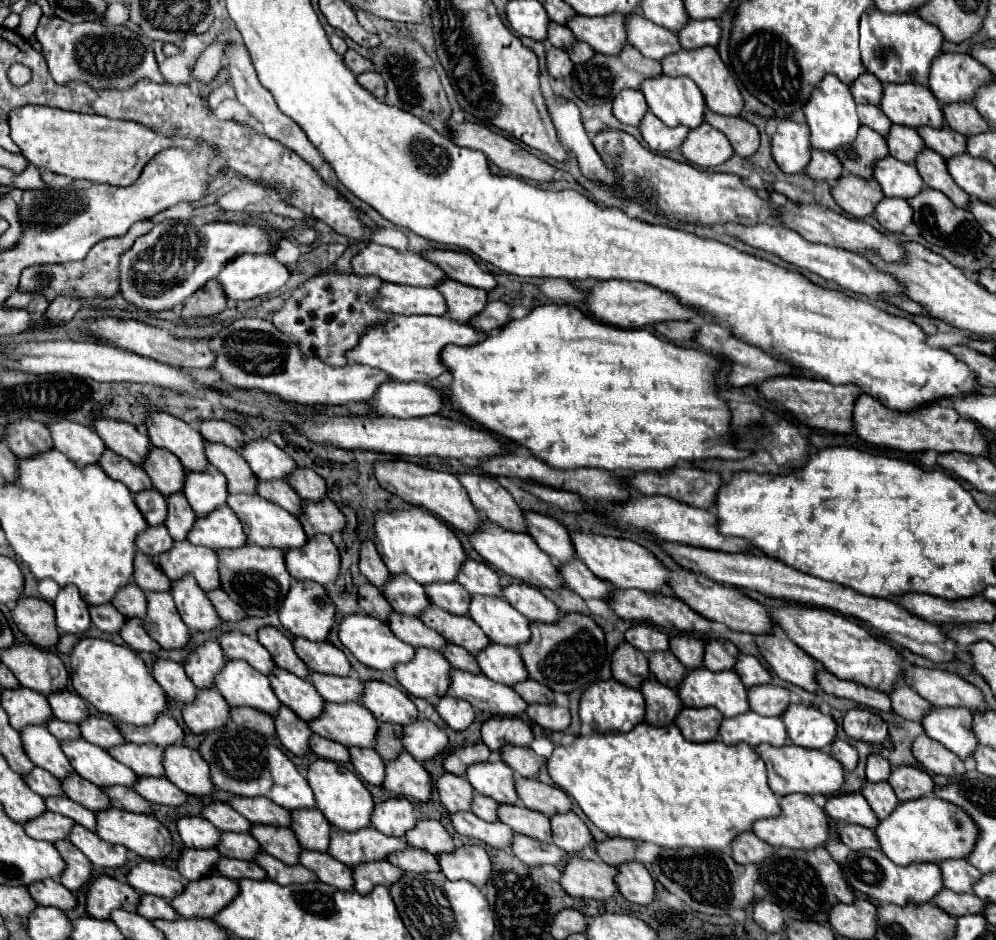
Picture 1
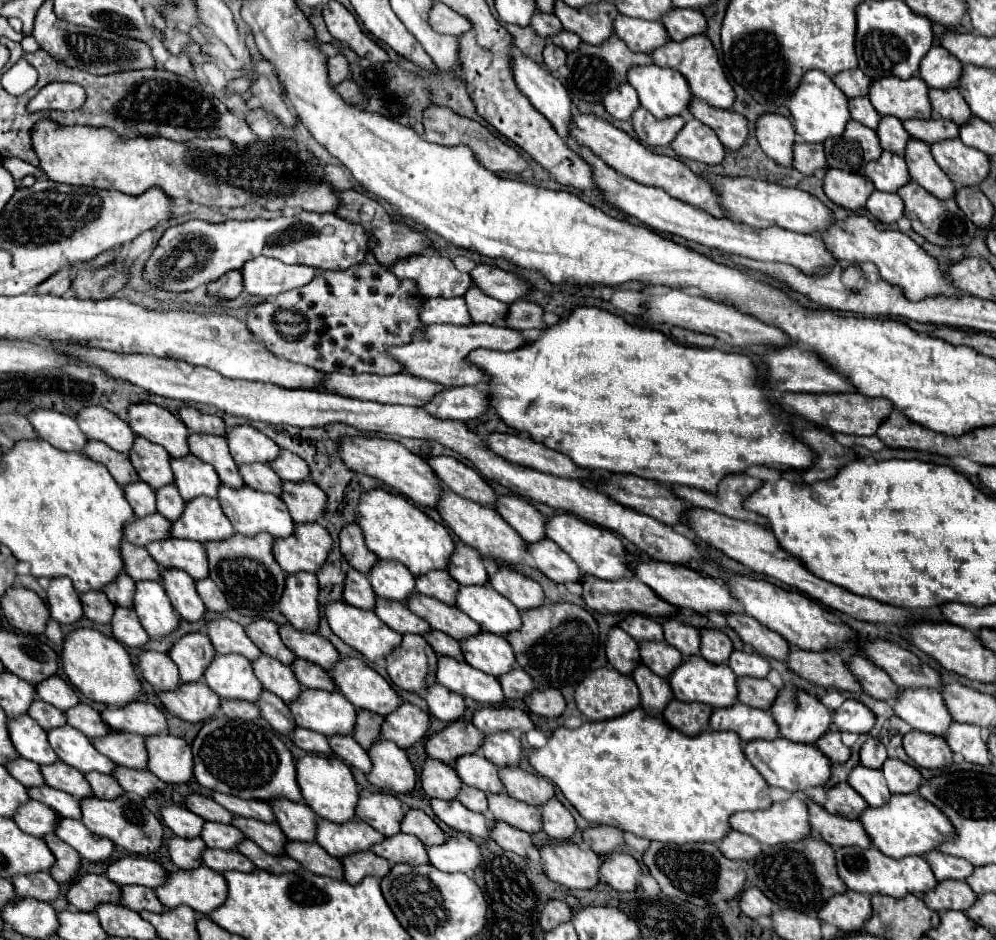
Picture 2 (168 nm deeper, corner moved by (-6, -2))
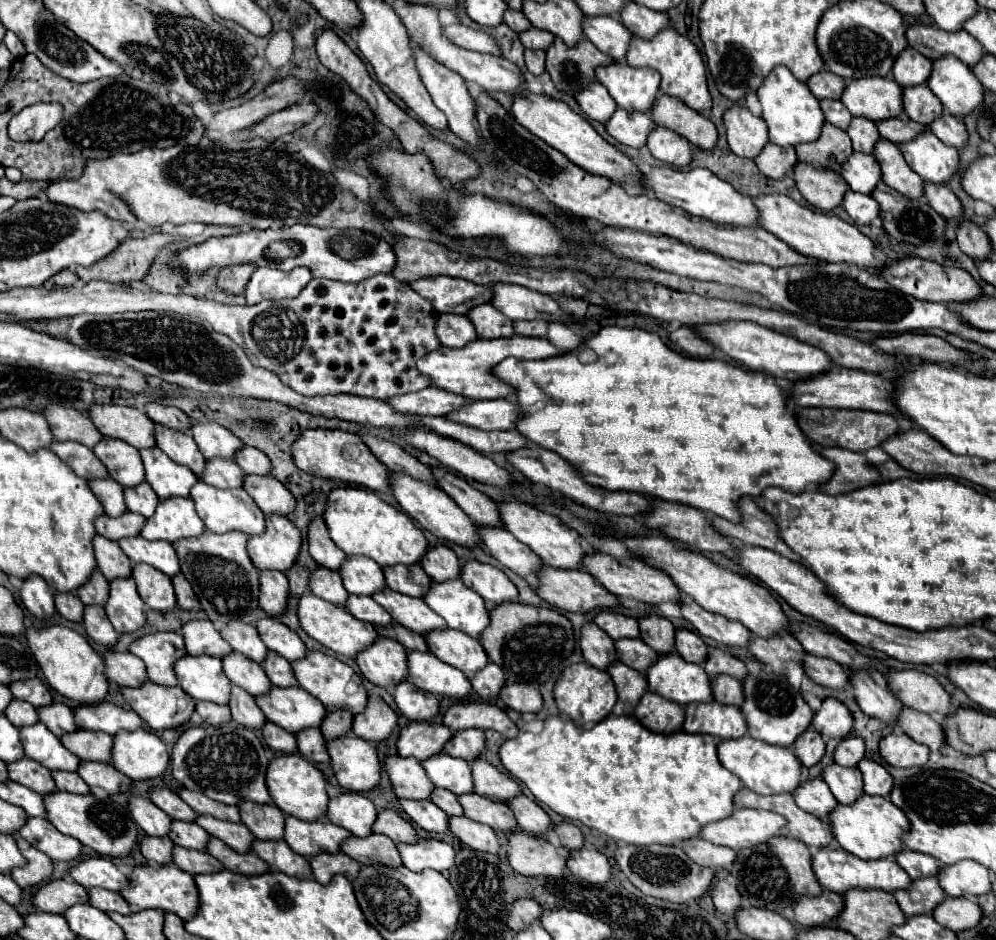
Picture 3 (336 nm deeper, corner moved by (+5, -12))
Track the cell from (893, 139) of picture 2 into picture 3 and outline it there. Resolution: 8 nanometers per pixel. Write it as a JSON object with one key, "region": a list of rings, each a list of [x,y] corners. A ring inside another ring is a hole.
{"region":[[[853,117],[851,125],[847,127],[847,133],[851,137],[853,149],[855,151],[863,151],[863,153],[871,153],[873,145],[879,139],[879,133],[875,129],[873,121],[867,121],[863,117]]]}

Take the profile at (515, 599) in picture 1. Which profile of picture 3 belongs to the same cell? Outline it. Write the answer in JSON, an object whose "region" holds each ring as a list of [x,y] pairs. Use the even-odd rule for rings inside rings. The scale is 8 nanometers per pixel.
{"region":[[[475,559],[465,561],[461,567],[461,581],[469,589],[477,591],[489,607],[501,605],[507,601],[517,601],[515,585],[509,581],[509,577],[501,569],[493,565],[485,565]]]}

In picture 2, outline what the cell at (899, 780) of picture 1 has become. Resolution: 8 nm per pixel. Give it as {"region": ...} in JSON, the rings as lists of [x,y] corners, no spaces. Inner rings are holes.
{"region":[[[886,759],[882,773],[888,781],[888,789],[896,795],[904,795],[904,793],[916,793],[918,787],[922,785],[924,777],[920,775],[920,771],[900,759]]]}

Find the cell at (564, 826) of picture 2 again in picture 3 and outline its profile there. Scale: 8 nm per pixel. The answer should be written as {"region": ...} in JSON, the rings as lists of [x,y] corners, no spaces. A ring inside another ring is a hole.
{"region":[[[517,795],[517,797],[509,799],[507,805],[515,813],[519,829],[523,829],[531,835],[543,835],[551,827],[549,815],[535,801],[531,801],[529,797]]]}

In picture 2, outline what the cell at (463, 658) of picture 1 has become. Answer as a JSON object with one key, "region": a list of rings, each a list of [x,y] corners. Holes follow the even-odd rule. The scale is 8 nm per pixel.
{"region":[[[430,631],[430,635],[426,635],[426,641],[432,645],[432,649],[442,655],[442,657],[452,657],[456,661],[464,661],[460,643],[456,639],[452,639],[450,635],[442,633],[442,631]]]}

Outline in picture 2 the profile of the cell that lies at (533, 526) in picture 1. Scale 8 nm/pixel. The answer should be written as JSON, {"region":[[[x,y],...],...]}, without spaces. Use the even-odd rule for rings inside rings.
{"region":[[[502,495],[498,497],[496,511],[520,533],[526,543],[536,543],[546,539],[546,517],[528,501],[520,497]]]}

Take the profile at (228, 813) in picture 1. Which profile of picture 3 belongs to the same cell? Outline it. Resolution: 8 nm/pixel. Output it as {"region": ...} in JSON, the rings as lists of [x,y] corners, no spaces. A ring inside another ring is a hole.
{"region":[[[149,789],[149,797],[151,801],[163,809],[171,819],[179,819],[179,821],[195,821],[195,811],[185,803],[181,801],[179,795],[175,795],[173,791],[169,789]]]}

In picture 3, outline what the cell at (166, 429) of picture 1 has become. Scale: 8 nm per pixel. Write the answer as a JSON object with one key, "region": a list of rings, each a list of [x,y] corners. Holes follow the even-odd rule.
{"region":[[[93,403],[89,407],[89,419],[103,437],[121,439],[133,445],[135,449],[155,447],[153,421],[149,421],[149,417],[135,407],[123,407],[115,403]]]}

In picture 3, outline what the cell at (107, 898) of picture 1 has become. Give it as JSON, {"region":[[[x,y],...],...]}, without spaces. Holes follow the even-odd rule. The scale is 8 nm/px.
{"region":[[[63,879],[49,881],[31,895],[31,903],[37,909],[47,911],[47,913],[63,913],[71,905],[87,903],[87,901],[89,899],[87,899],[85,887],[73,881],[63,881]]]}

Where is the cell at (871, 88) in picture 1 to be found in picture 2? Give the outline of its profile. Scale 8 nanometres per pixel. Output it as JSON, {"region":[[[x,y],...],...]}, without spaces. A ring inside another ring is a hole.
{"region":[[[856,69],[856,71],[842,71],[832,79],[848,97],[866,97],[866,91],[870,91],[872,79],[866,79],[866,75]]]}

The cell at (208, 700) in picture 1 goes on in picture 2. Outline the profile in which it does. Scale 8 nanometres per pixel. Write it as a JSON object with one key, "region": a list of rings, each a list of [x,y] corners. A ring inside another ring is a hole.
{"region":[[[200,681],[184,683],[178,691],[158,693],[158,697],[172,715],[188,723],[208,721],[220,709],[220,697],[214,695],[214,691],[210,691],[210,687]]]}

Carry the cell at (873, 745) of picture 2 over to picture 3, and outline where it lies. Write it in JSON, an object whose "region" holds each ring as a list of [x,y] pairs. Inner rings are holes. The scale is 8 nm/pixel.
{"region":[[[847,737],[843,739],[833,753],[835,763],[843,765],[843,767],[857,767],[857,763],[865,757],[865,745],[863,739],[859,737]]]}

